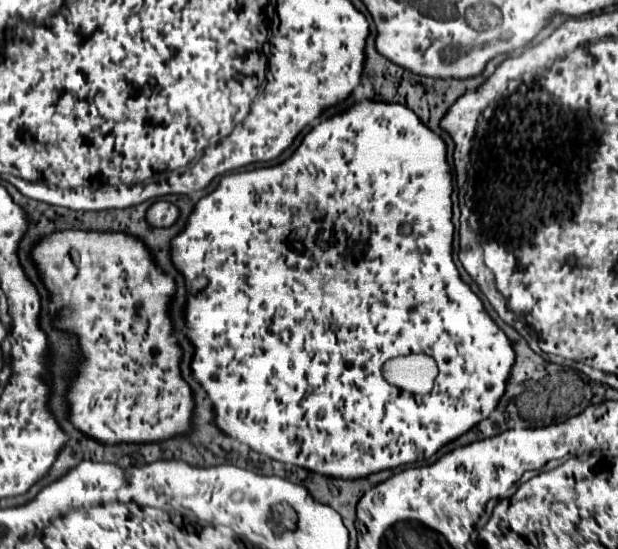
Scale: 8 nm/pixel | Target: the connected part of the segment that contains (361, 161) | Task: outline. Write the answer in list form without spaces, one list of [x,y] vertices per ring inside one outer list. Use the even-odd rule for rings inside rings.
[[[360,101],[352,109],[316,125],[288,161],[276,167],[226,173],[220,179],[218,189],[196,203],[196,209],[192,211],[184,231],[172,241],[172,263],[186,277],[188,287],[198,287],[188,289],[186,307],[188,337],[196,347],[192,373],[210,395],[218,415],[216,425],[226,435],[276,461],[294,463],[308,471],[330,477],[358,479],[376,471],[394,469],[404,463],[416,463],[424,461],[424,457],[432,457],[442,445],[454,441],[496,409],[498,399],[506,389],[516,355],[502,329],[490,321],[478,295],[460,281],[458,269],[452,261],[454,225],[450,195],[452,175],[446,163],[444,141],[404,105]],[[412,351],[424,351],[438,363],[436,387],[428,395],[408,397],[406,391],[400,391],[384,381],[384,363],[396,355],[408,355]]]

